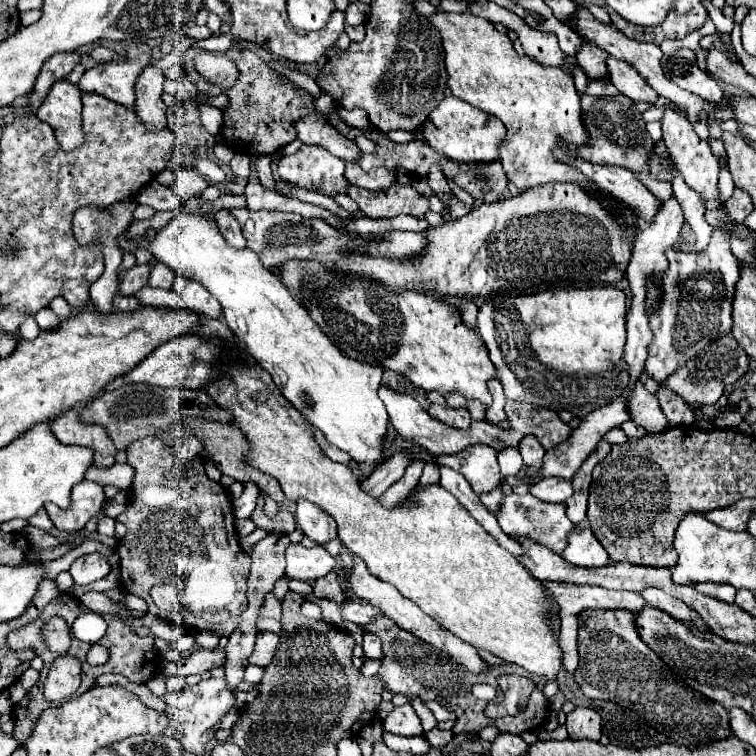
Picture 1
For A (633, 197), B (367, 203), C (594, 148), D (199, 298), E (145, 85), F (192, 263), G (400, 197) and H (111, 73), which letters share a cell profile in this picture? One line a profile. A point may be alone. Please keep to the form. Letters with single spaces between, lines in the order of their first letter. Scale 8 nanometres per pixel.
A
B G
C
D
E
F
H

